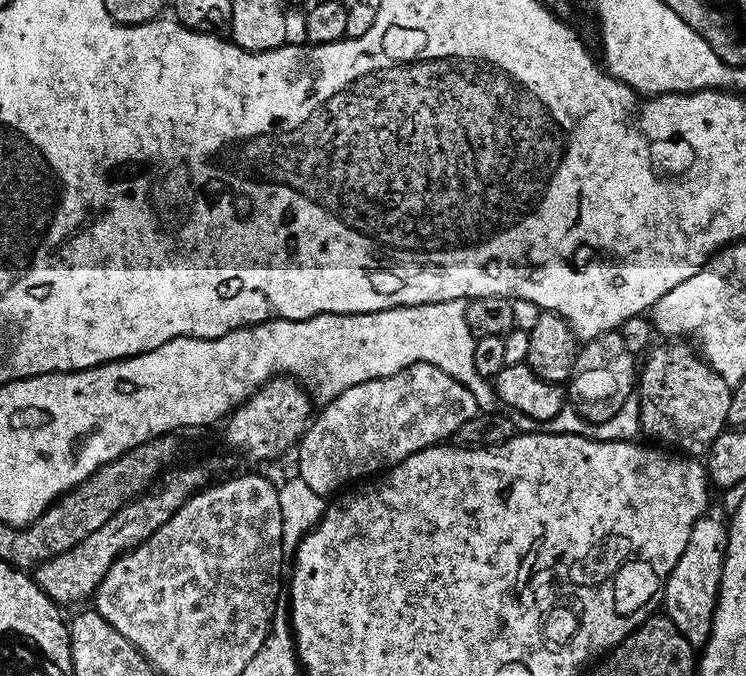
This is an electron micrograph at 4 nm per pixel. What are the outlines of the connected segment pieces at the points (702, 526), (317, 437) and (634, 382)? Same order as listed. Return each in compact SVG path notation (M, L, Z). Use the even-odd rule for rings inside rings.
M699 520L690 536L690 546L682 556L682 562L664 587L663 611L682 630L686 642L697 650L702 650L712 637L712 627L716 617L716 607L720 601L720 587L724 581L724 563L728 557L729 529L716 520Z
M416 364L385 380L346 390L321 412L298 445L298 476L314 493L332 498L343 493L347 484L379 477L414 454L451 441L462 426L481 415L482 409L462 382L438 366Z
M620 332L585 343L576 357L576 375L570 384L570 404L590 424L604 424L617 416L638 388L638 360Z

